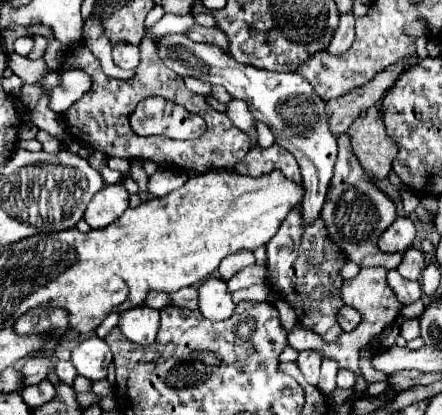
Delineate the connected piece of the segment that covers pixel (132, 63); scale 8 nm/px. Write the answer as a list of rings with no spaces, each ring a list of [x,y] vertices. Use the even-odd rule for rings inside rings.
[[[114,46],[112,48],[114,64],[122,70],[134,70],[140,62],[140,50],[136,46]]]

